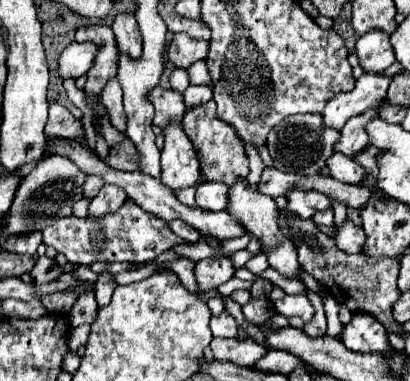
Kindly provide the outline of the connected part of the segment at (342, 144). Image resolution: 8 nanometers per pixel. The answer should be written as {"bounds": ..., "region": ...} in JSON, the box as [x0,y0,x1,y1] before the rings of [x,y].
{"bounds":[334,110,378,158],"region":[[[378,110],[372,112],[364,112],[364,116],[354,116],[352,120],[348,120],[348,124],[344,124],[344,128],[340,130],[340,140],[334,144],[334,152],[346,154],[350,158],[354,158],[358,152],[362,152],[366,148],[366,140],[368,136],[364,136],[364,124],[368,124],[368,120],[376,118]]]}

